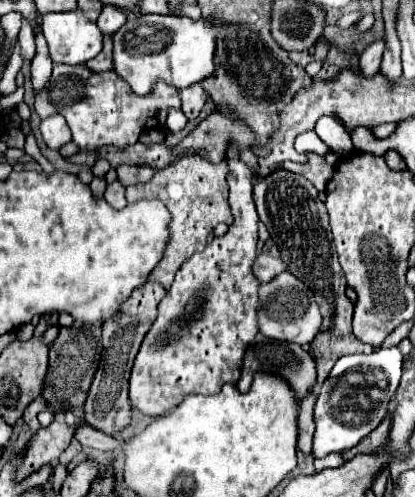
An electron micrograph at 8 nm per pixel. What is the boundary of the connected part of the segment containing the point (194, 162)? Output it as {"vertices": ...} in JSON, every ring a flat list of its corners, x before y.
{"vertices":[[184,156,176,164,166,166,164,170,156,170,154,178,146,184,136,184,126,188,126,200,138,202,138,200,150,200,158,198,172,214,170,220,170,244,166,246,166,252,162,260,156,264,154,272,150,272,150,282,160,282,166,290,170,288,174,274,182,266,184,260,188,260,194,252,200,252,206,246,208,236,214,232,216,224,226,222,232,224,232,214,228,206,228,184,226,184,228,166,226,162,210,164,208,160,200,156]]}

